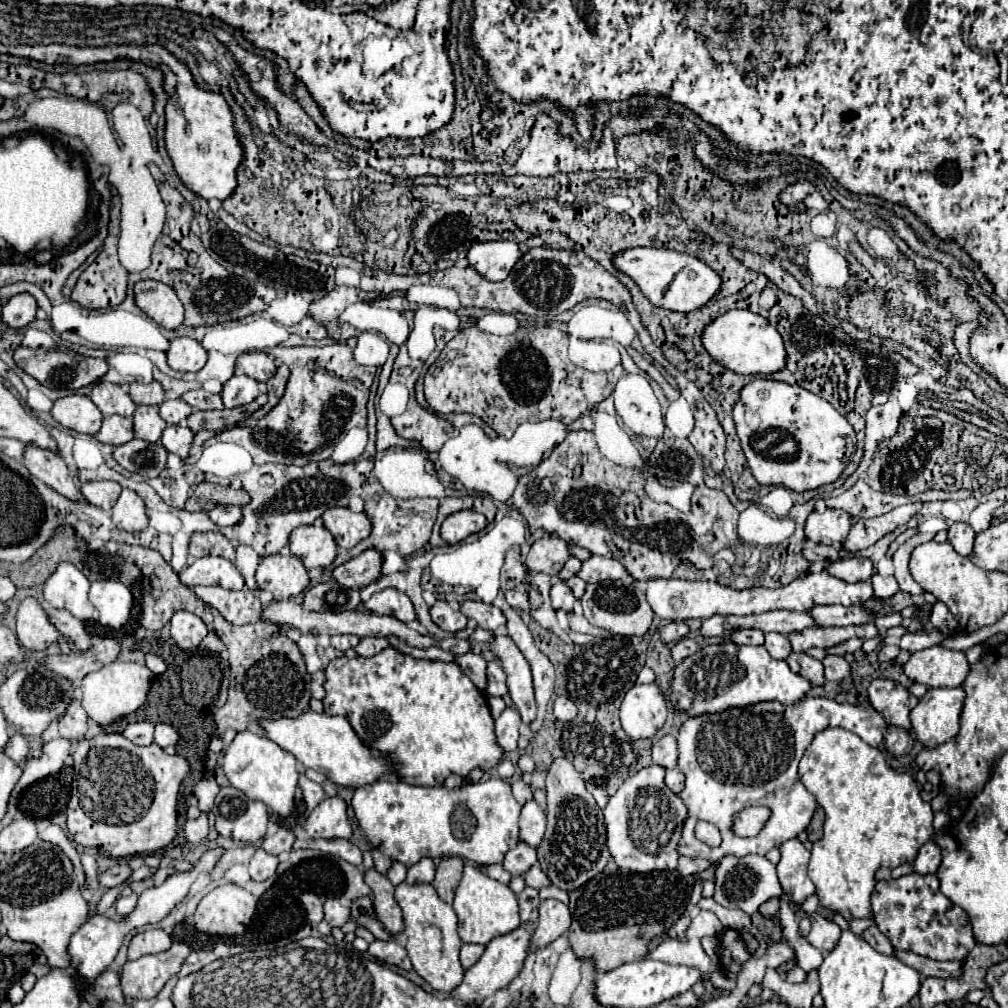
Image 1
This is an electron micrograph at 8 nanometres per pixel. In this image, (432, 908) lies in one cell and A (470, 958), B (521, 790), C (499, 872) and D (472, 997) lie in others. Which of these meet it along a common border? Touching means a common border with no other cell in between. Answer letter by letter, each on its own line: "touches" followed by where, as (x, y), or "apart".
A: touches (459, 958)
B: apart
C: apart
D: touches (460, 982)

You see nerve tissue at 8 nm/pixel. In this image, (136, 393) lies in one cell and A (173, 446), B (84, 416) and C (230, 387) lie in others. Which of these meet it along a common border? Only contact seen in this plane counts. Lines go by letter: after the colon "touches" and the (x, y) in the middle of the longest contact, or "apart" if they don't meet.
A: apart
B: apart
C: apart

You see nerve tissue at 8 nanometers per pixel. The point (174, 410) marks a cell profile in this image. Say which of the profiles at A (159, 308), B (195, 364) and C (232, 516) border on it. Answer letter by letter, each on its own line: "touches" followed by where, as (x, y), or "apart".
A: apart
B: apart
C: apart

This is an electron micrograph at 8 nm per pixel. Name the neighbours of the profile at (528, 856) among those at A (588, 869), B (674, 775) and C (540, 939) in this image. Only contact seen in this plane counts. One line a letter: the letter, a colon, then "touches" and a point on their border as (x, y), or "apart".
A: touches (536, 855)
B: apart
C: apart

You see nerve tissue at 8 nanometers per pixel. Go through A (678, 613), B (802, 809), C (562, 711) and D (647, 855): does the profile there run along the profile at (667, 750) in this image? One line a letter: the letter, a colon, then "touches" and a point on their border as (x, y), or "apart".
A: apart
B: touches (677, 749)
C: apart
D: touches (660, 765)

